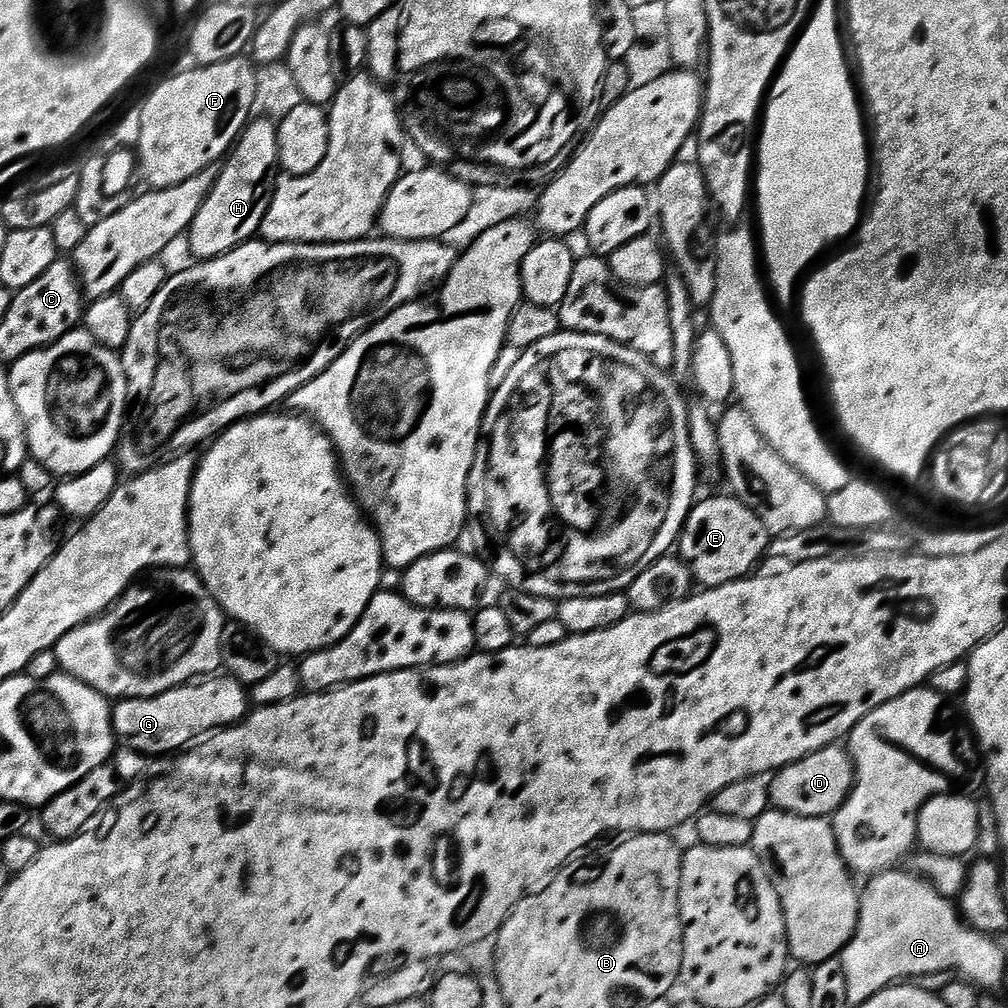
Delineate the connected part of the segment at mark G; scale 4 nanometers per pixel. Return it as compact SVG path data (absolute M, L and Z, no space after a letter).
M216 674L163 692L160 696L152 696L149 700L119 701L112 710L112 728L123 747L143 752L149 758L167 757L187 749L195 741L192 740L195 736L204 738L221 728L239 724L249 711L249 689L227 674Z

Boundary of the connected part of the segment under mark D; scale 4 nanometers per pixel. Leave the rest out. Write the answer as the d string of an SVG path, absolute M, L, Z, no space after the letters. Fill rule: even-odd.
M834 743L778 769L768 780L768 802L778 812L806 818L831 818L844 805L855 782L856 768L852 764L852 755L847 747Z

